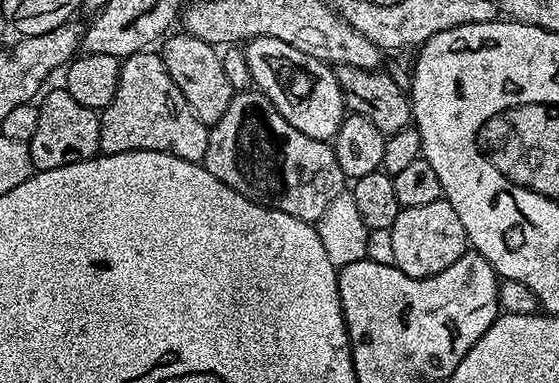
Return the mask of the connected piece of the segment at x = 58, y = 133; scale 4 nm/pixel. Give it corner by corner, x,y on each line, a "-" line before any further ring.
64,86
51,88
40,97
37,104
39,122
35,125
35,134
28,143
31,162
37,172
46,172
55,170
59,166
71,166
75,162
91,160
101,152
100,115
94,109
75,102
75,98
71,98
71,94

